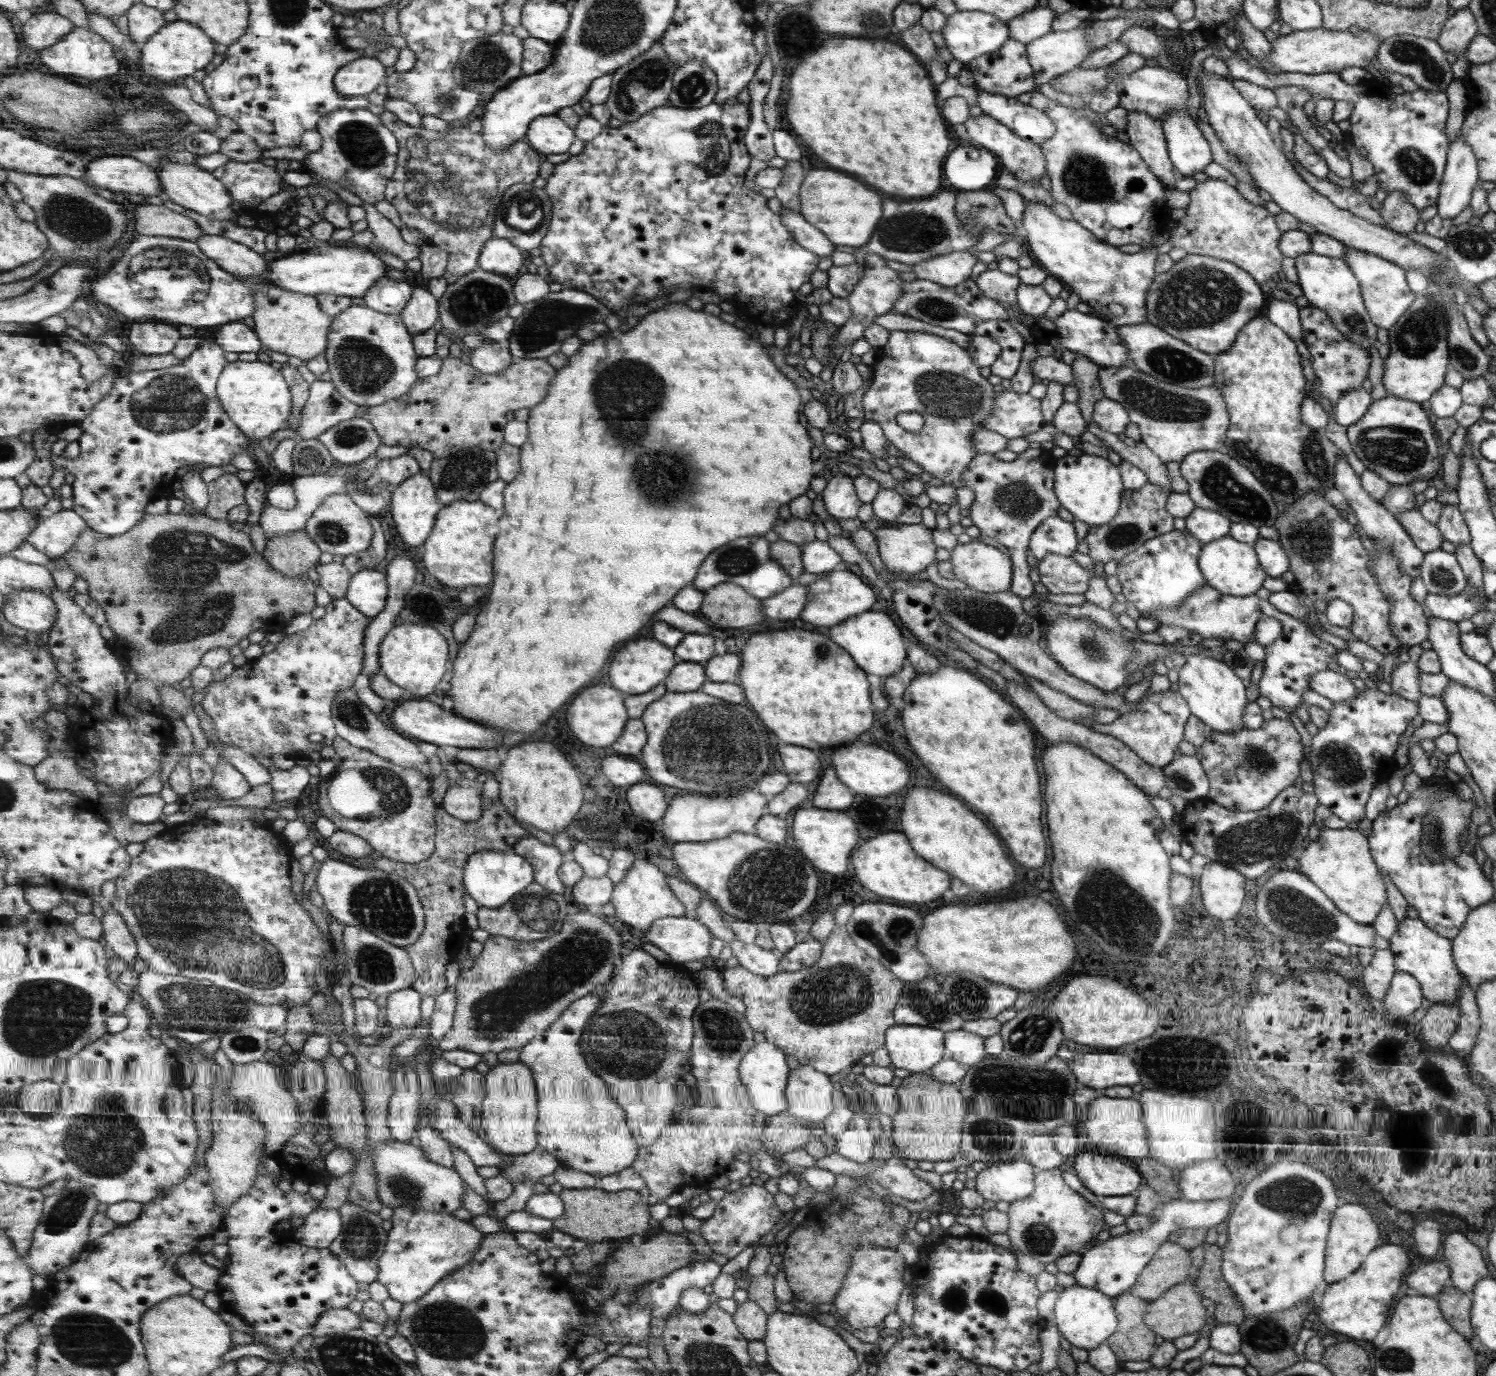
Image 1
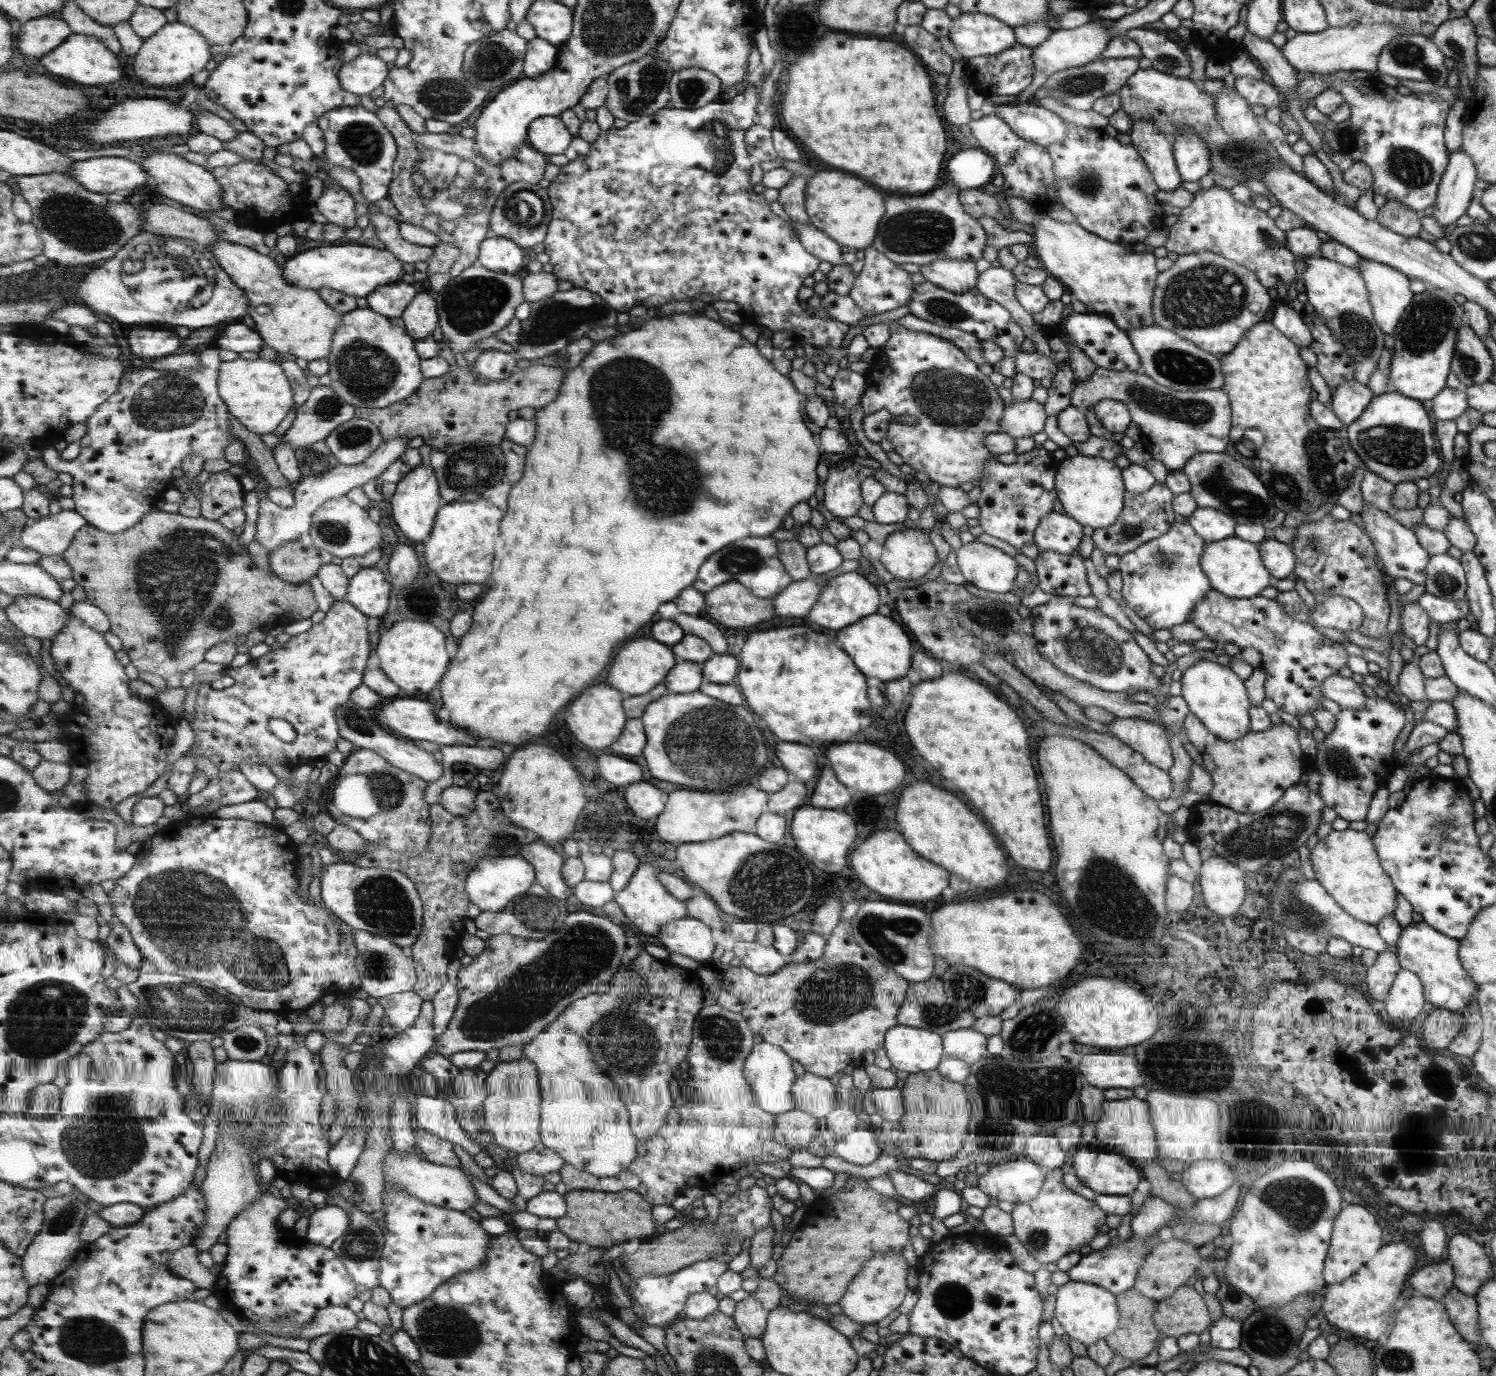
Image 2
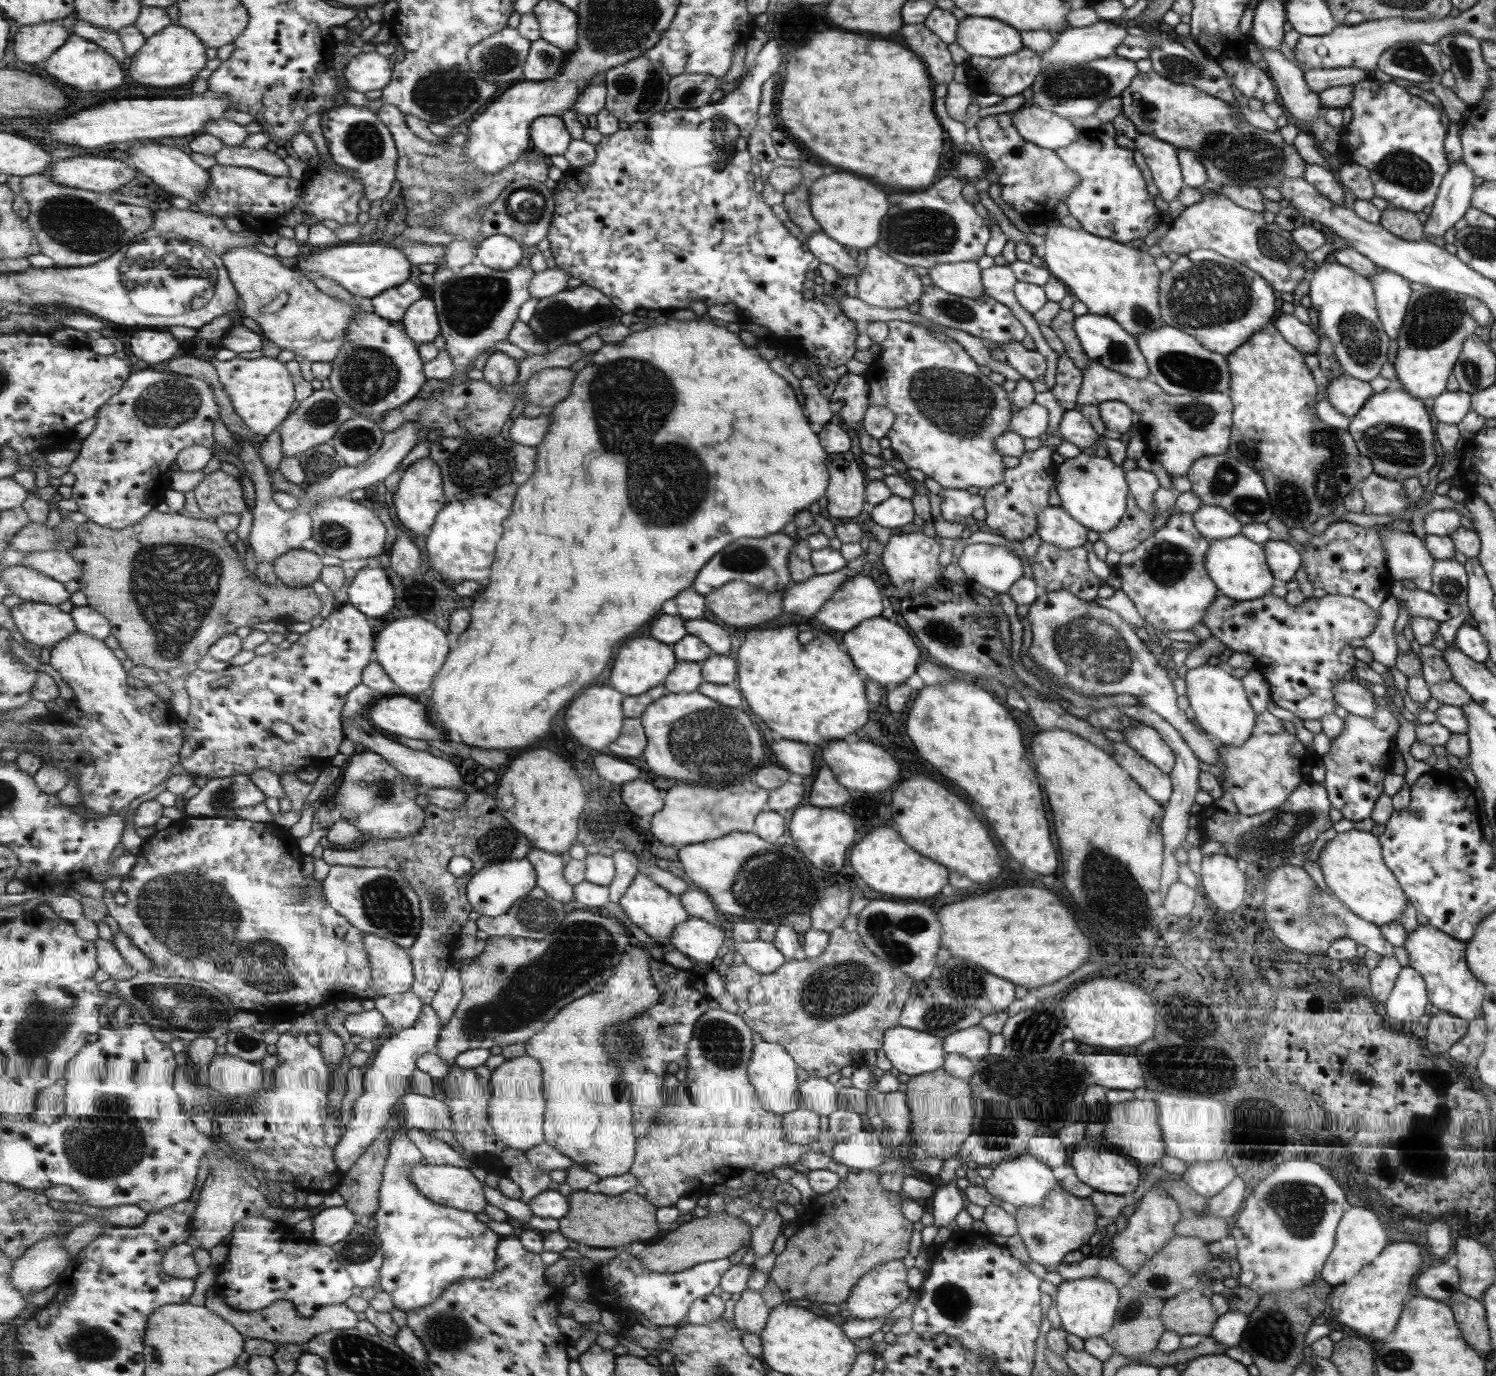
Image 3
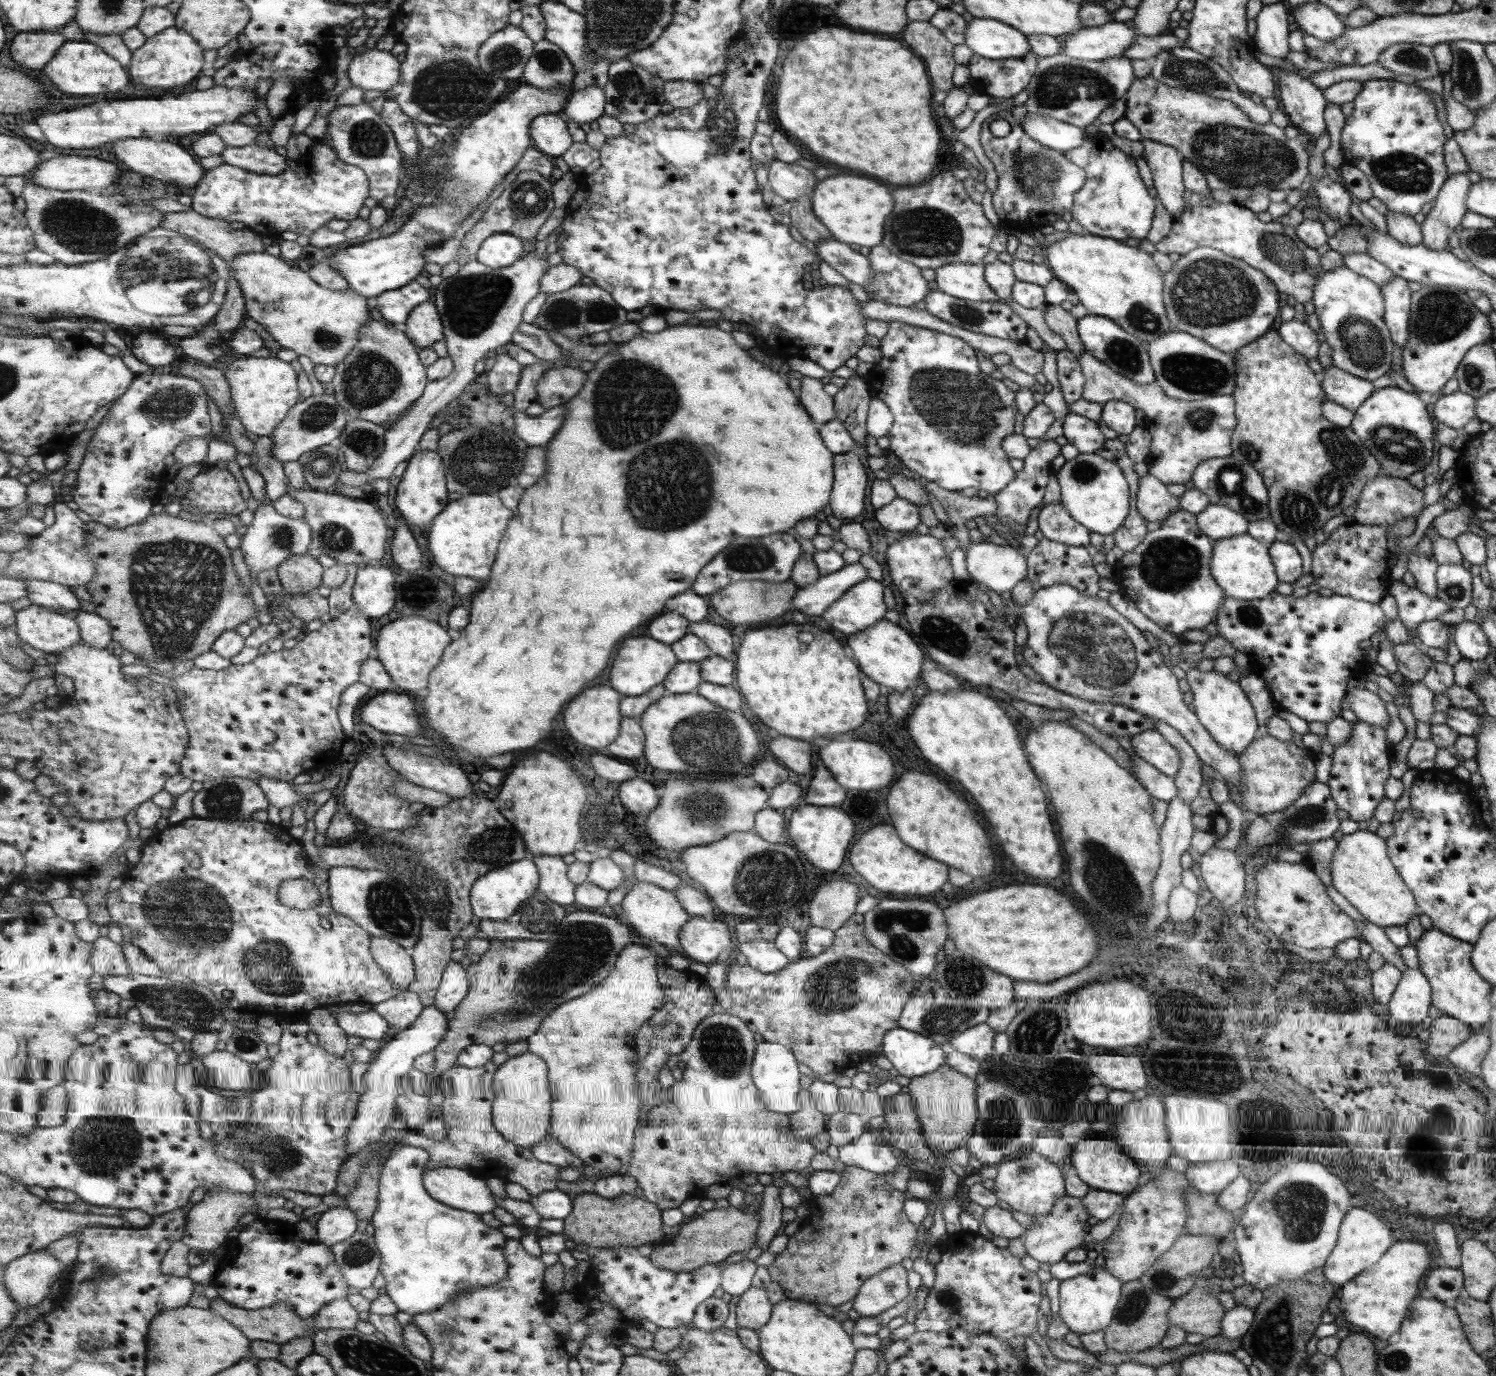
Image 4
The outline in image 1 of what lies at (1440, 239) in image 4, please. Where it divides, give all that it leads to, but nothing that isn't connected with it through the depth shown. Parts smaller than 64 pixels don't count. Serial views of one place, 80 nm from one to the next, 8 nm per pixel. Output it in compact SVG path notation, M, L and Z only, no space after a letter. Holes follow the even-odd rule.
M1461 135L1446 152L1445 174L1434 205L1441 218L1452 219L1470 204L1471 192L1478 184L1478 160Z

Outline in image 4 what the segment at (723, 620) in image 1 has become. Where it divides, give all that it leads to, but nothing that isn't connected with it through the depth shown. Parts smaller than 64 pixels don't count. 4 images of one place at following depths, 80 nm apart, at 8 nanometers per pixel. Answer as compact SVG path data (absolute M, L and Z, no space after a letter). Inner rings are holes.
M739 580L739 582L729 583L721 591L707 595L704 599L711 607L713 614L717 610L725 620L729 620L733 624L753 624L753 622L777 618L777 616L791 610L791 599L793 599L793 594L797 588L789 581L771 583L759 580Z

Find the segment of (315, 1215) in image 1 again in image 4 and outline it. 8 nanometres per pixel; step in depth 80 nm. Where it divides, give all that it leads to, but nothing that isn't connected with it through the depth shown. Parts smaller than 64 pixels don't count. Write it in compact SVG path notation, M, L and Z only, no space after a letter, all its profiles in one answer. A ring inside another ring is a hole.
M348 1206L327 1209L316 1222L318 1242L332 1247L350 1239L359 1230L357 1222L358 1213L353 1212Z

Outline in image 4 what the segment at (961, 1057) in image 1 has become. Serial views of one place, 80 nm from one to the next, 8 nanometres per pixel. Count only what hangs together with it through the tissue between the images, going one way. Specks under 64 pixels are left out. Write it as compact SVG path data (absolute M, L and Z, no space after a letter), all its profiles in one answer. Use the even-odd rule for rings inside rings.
M984 1022L967 1028L948 1043L954 1051L969 1056L977 1062L983 1062L992 1054L994 1037L994 1030Z

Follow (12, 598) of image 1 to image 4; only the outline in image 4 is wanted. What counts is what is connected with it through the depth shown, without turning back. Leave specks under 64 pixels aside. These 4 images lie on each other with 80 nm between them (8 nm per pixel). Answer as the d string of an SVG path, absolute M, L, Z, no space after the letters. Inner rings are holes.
M39 605L17 611L16 631L31 647L57 655L82 640L75 617Z

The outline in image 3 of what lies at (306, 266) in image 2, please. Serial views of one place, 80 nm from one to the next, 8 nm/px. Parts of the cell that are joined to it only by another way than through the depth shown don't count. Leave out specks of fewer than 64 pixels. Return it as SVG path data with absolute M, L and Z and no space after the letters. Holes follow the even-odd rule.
M372 240L365 243L346 243L336 247L328 247L322 251L305 255L295 268L313 282L324 276L344 286L351 294L363 298L375 298L388 288L395 288L405 284L415 270L412 262L394 246L394 241L384 244Z

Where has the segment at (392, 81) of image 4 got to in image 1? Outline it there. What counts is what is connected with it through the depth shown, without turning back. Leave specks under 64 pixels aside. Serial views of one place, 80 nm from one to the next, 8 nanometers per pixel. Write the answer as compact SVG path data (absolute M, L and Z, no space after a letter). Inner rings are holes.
M363 56L343 66L335 78L335 89L345 97L367 97L375 92L387 77L387 66L376 56Z

